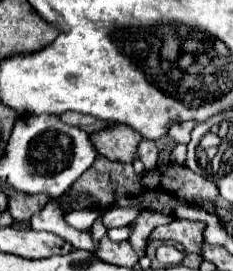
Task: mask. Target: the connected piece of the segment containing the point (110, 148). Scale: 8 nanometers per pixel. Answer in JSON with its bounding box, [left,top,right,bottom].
[90,124,142,162]

